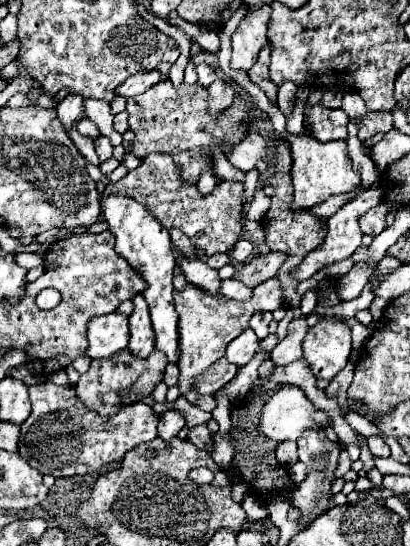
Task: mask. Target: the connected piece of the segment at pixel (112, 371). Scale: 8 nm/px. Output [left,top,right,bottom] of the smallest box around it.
[76,348,168,416]

